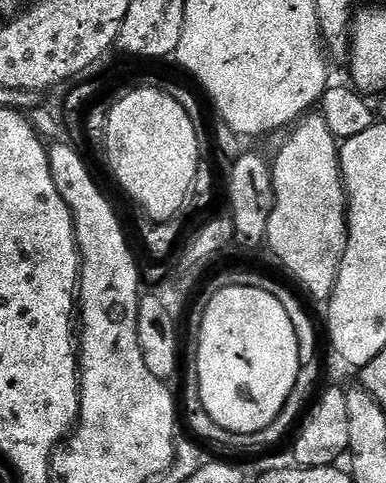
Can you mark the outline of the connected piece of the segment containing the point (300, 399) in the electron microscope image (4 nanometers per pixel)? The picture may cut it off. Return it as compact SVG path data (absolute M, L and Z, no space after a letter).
M243 269L239 273L239 277L237 277L237 283L241 287L261 287L261 291L269 291L269 295L273 295L273 299L278 299L281 302L281 307L285 307L285 312L289 315L289 319L293 319L293 331L297 331L297 343L299 344L299 374L297 375L297 383L289 395L281 415L277 415L277 419L273 419L273 423L269 423L269 427L265 427L265 431L257 431L254 435L241 435L237 438L240 455L247 457L250 453L259 453L262 449L273 448L278 441L286 439L287 432L291 428L291 432L296 428L297 422L304 416L305 410L312 404L313 398L317 393L315 384L319 381L319 349L315 346L315 325L311 322L311 317L307 314L306 307L281 282L274 281L273 278L266 277L263 273L250 273L249 270Z

